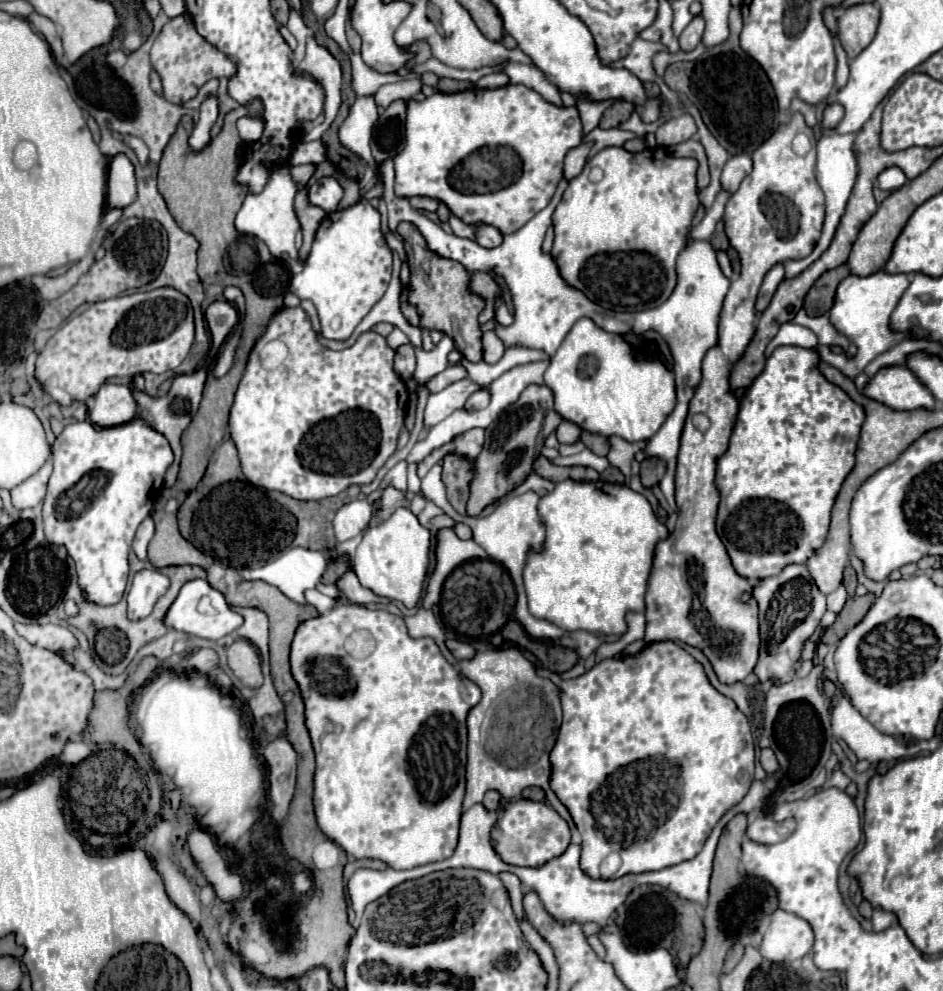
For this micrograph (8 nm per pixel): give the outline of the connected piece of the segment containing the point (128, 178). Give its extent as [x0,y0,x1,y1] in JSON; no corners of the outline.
[106,154,136,208]

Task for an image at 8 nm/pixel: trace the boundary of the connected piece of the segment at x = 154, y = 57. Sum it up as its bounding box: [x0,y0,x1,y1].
[150,16,234,104]

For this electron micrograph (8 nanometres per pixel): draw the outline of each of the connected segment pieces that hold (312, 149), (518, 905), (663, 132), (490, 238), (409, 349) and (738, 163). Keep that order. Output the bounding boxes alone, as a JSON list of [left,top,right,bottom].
[[290,142,326,164],[500,872,524,922],[656,114,696,146],[474,224,502,248],[394,344,416,382],[722,154,752,194]]

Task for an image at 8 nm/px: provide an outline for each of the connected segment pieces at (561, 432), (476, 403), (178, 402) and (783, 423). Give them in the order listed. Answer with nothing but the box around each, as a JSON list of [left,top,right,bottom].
[[556,420,580,444],[464,388,490,412],[130,368,208,462],[716,346,864,578]]

